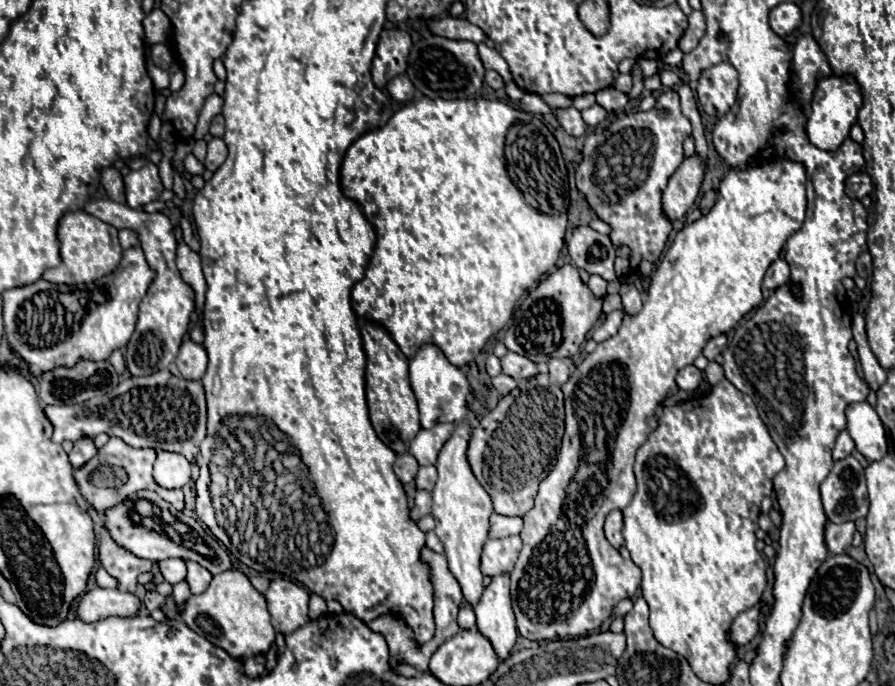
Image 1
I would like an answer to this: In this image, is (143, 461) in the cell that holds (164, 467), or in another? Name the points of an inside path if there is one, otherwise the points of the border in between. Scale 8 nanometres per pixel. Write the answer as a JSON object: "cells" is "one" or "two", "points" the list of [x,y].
{"cells":"two","points":[[157,452],[152,473],[154,481],[164,489],[182,490]]}

